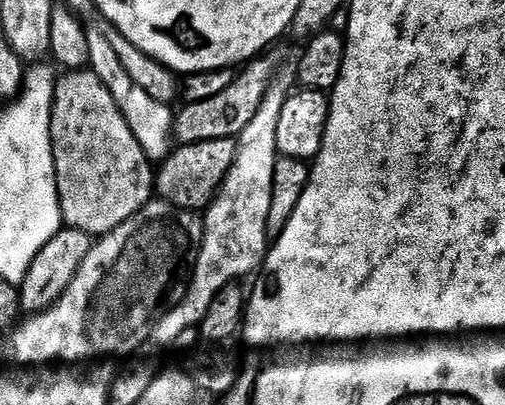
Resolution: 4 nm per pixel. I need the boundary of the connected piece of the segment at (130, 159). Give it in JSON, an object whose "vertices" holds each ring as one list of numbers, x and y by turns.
{"vertices":[[67,71,61,77,63,79,59,78,54,84,54,98,50,105,50,140,62,222,67,228,83,231,91,237,101,237,119,227,145,203,151,202,152,167,132,129,128,129,116,101,112,101,112,93,108,93,94,71]]}

